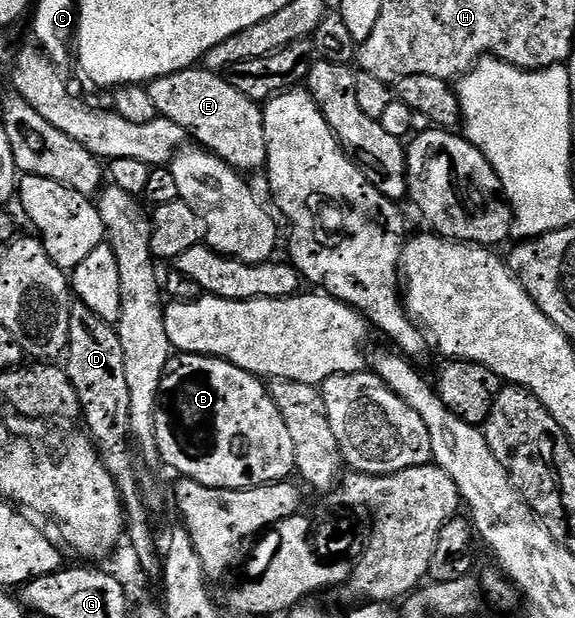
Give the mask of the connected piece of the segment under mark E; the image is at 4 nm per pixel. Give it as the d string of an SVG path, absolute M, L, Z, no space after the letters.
M188 69L152 79L146 84L146 88L149 93L149 101L157 105L162 118L181 125L181 129L190 133L198 146L210 151L218 159L234 167L236 171L248 173L247 171L255 171L258 167L260 170L266 164L267 142L263 124L263 107L249 97L245 97L245 93L233 89L233 85L229 85L229 81L222 74L206 69Z

